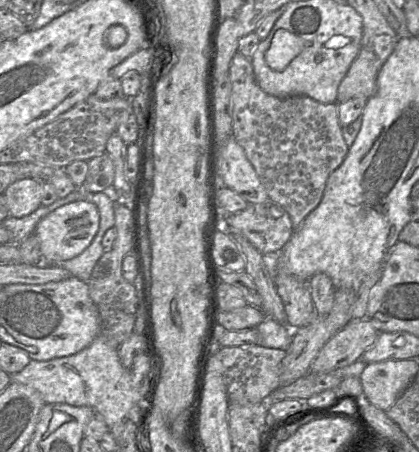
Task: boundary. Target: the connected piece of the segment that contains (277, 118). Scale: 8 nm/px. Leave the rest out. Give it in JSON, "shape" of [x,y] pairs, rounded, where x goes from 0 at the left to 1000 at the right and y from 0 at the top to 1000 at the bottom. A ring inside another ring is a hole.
{"shape":[[[570,115],[549,142],[547,170],[554,190],[556,303],[582,330],[642,440],[671,454],[690,473],[702,511],[759,456],[785,387],[828,343],[833,325],[807,263],[807,230],[768,230],[740,215],[661,217],[632,206],[611,179],[599,131]]]}

